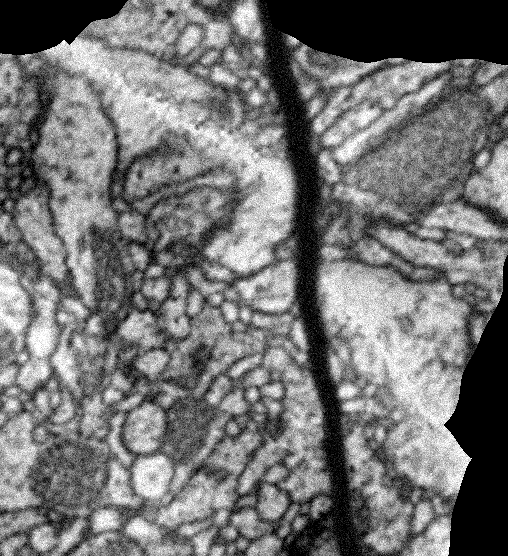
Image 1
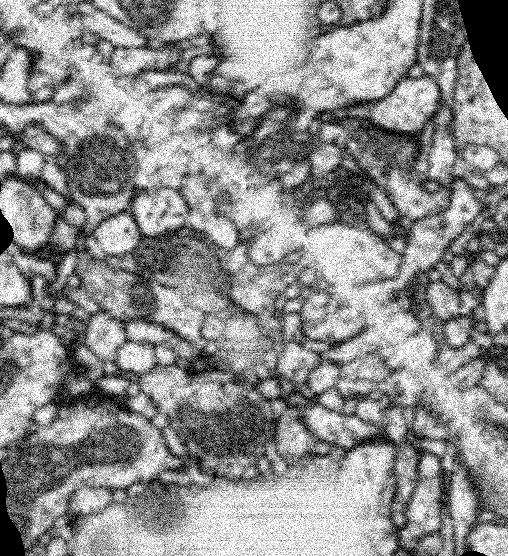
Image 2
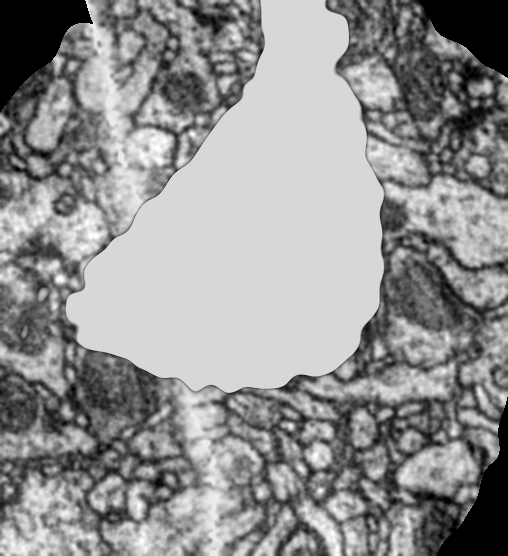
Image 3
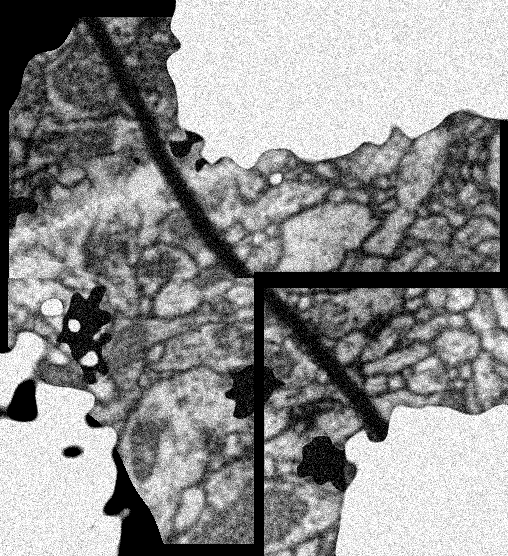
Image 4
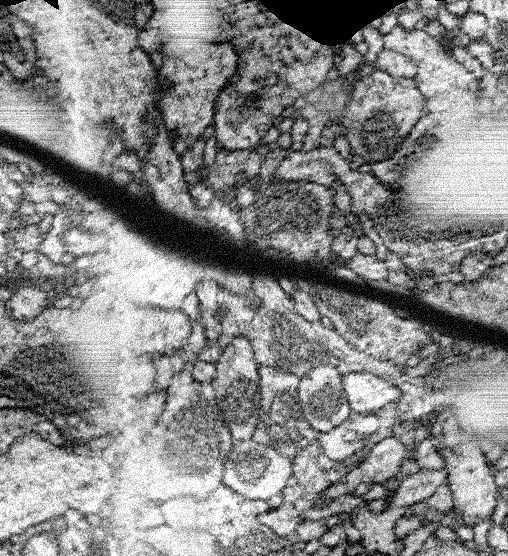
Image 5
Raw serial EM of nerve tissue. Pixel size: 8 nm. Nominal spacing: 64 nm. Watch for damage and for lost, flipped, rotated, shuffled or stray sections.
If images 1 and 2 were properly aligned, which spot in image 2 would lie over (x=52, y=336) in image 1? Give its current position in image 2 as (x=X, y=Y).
(x=174, y=65)

